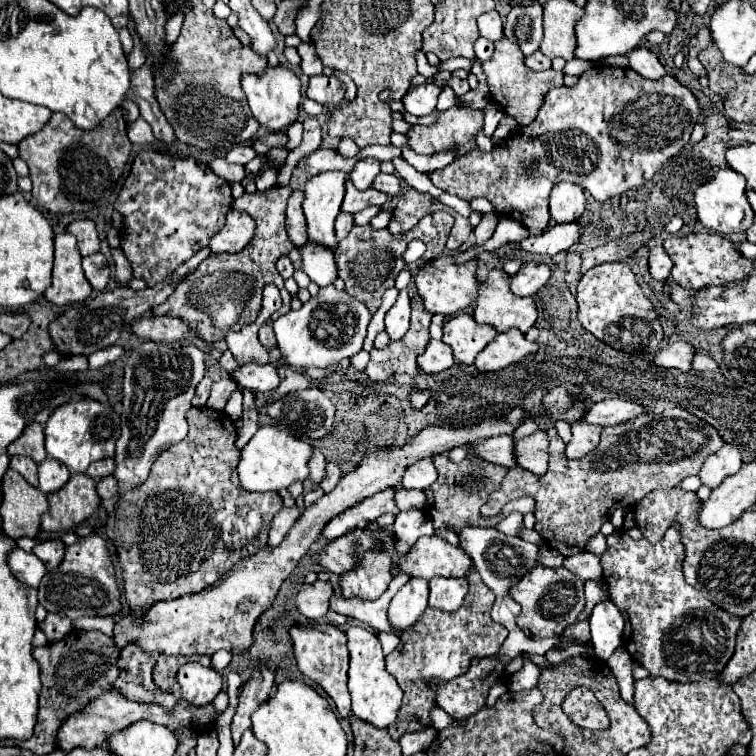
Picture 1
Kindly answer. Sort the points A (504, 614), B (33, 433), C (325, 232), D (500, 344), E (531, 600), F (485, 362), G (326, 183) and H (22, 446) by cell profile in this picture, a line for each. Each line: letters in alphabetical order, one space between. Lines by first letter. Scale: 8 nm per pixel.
A
B H
C G
D F
E

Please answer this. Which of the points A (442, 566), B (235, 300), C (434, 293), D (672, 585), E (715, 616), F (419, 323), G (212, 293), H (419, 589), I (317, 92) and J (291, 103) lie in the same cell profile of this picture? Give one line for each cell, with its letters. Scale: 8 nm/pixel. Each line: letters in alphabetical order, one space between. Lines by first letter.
A
B G
C
D E
F
H
I
J

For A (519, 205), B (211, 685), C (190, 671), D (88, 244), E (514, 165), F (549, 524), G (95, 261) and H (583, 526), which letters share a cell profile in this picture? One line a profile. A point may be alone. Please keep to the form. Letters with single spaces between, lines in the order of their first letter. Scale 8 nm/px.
A E
B C
D
F H
G

